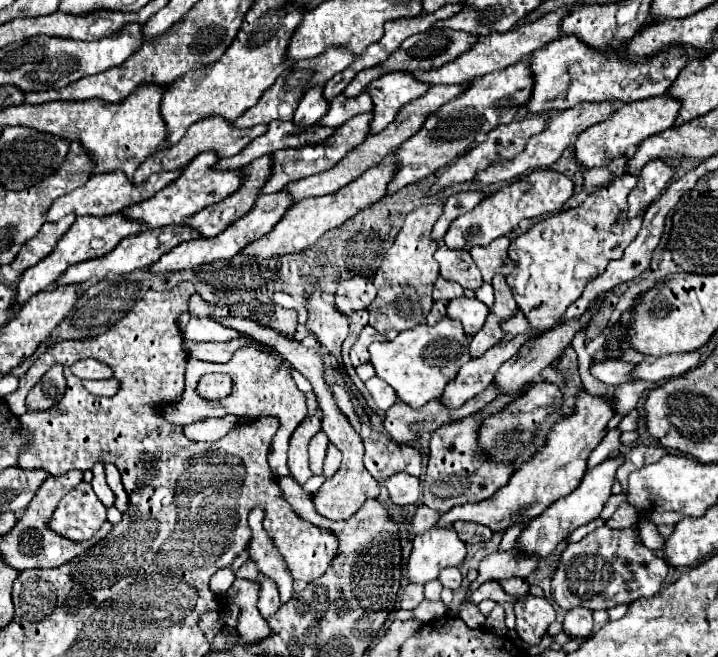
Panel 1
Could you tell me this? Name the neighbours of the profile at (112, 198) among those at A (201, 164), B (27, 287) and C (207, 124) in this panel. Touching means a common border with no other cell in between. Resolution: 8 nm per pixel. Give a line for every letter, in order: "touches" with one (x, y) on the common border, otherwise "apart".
A: touches (155, 193)
B: touches (98, 216)
C: touches (152, 174)

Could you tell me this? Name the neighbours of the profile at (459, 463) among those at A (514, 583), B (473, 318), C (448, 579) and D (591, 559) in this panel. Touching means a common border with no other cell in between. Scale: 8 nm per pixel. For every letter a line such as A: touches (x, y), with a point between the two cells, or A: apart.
A: apart
B: apart
C: apart
D: apart

